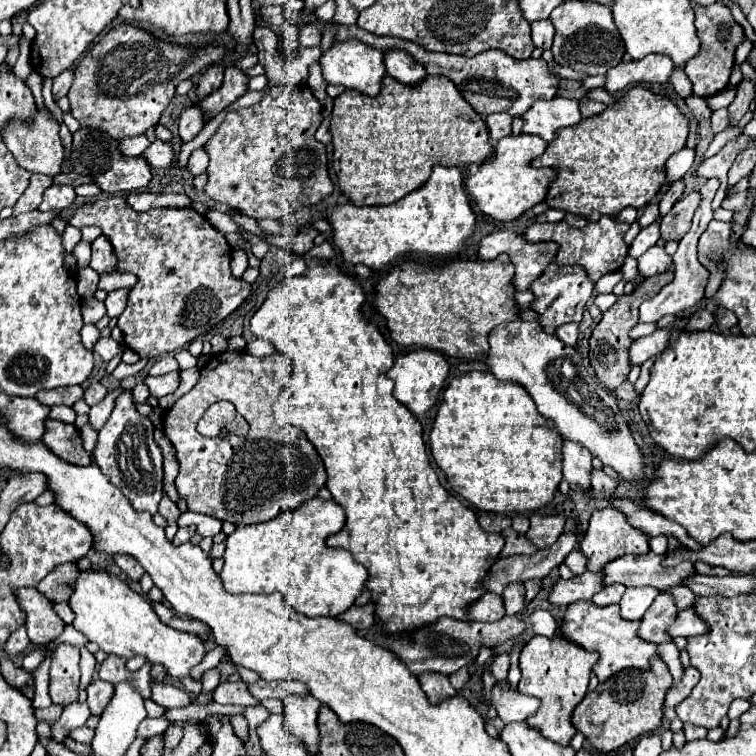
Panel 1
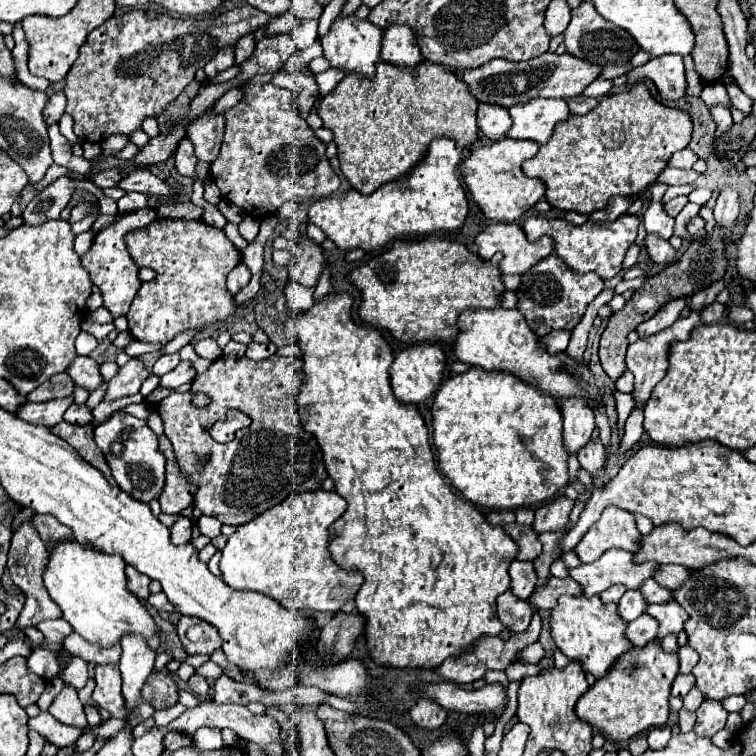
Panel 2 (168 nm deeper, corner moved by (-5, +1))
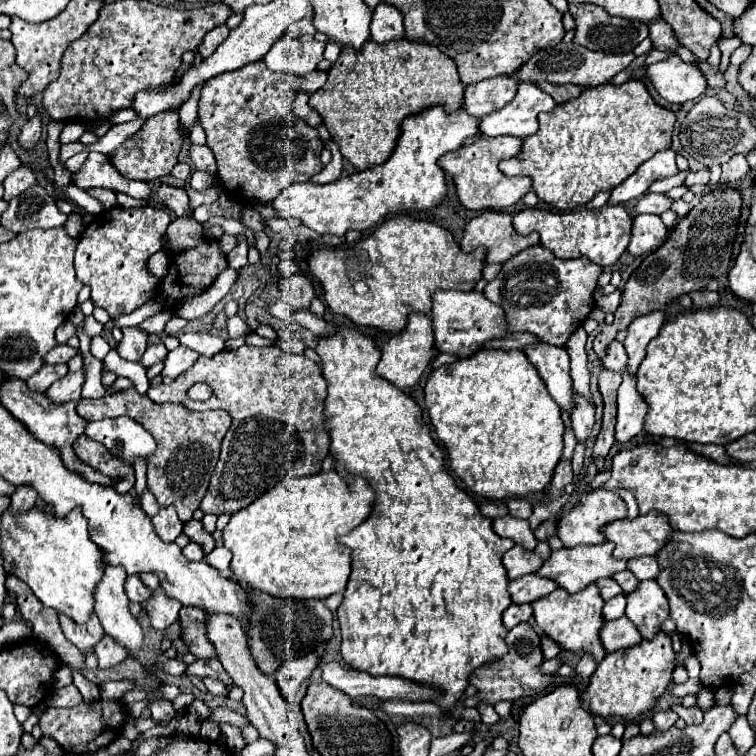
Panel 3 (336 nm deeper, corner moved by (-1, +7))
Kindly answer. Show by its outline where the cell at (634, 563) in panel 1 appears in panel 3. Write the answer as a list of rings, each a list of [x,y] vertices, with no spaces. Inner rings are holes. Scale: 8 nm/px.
[[[603,541],[599,545],[577,545],[577,547],[571,547],[571,549],[561,547],[557,551],[551,551],[549,559],[543,561],[537,575],[553,579],[559,587],[563,587],[569,593],[577,593],[577,591],[585,589],[589,583],[595,583],[597,579],[603,579],[603,577],[611,577],[611,575],[615,575],[623,569],[627,569],[627,561],[615,559],[611,555],[611,543]]]

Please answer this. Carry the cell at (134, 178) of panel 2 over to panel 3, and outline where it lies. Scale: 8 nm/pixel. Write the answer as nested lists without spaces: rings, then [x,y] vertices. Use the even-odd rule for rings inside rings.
[[[159,185],[159,199],[163,199],[165,205],[177,217],[191,217],[193,215],[185,189],[175,189],[175,187],[169,187],[169,185]]]

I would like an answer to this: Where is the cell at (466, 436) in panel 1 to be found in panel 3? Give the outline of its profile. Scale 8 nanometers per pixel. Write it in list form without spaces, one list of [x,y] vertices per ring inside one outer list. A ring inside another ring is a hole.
[[[481,349],[479,353],[457,359],[453,375],[435,369],[425,385],[425,405],[439,441],[447,449],[451,471],[479,497],[509,499],[543,491],[551,483],[555,465],[563,451],[561,409],[551,399],[537,369],[527,361],[523,351]]]

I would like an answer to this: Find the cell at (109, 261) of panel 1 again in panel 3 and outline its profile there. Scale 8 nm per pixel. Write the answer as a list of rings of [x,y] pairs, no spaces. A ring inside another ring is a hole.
[[[115,207],[99,213],[81,233],[75,251],[75,273],[83,285],[91,287],[91,301],[103,307],[109,317],[133,313],[159,291],[161,279],[147,271],[147,261],[163,247],[163,235],[171,223],[165,209]]]

